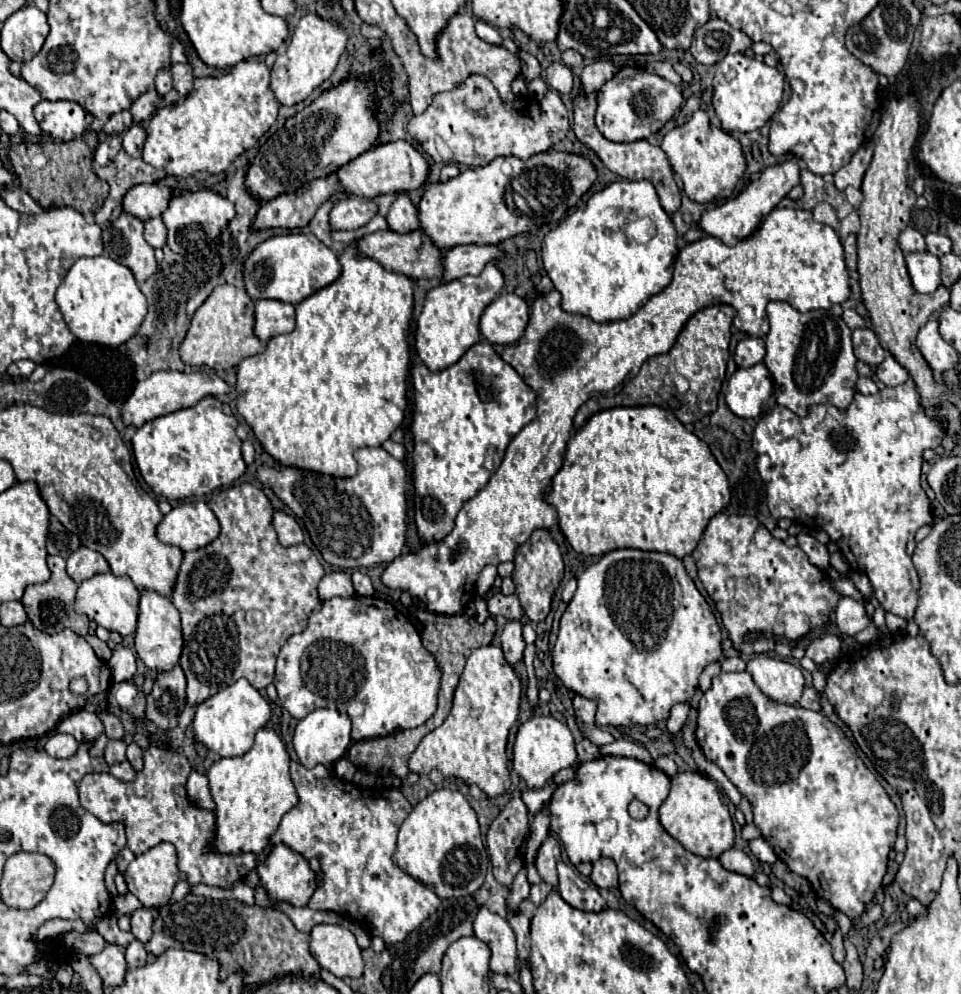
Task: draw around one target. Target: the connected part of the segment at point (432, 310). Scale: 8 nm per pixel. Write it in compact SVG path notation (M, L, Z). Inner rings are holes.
M490 262L480 276L462 276L452 282L444 282L432 288L426 294L422 314L416 322L416 354L426 364L430 372L440 372L460 360L460 356L480 340L478 320L484 308L496 298L500 288L504 286L502 272Z

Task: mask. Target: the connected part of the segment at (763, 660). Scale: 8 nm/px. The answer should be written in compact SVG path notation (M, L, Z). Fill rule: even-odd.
M760 654L748 662L746 672L768 698L782 704L796 704L800 700L804 690L804 676L798 666L776 660L768 654Z

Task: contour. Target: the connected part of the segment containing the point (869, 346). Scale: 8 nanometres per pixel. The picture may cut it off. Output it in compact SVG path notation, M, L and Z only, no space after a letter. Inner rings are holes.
M856 328L852 330L852 346L854 346L854 354L858 360L868 362L870 366L878 366L886 352L880 348L880 342L876 338L876 334L870 328Z

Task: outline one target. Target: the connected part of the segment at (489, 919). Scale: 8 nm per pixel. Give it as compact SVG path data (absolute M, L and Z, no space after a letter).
M486 906L480 908L476 920L474 920L474 936L488 944L492 958L490 958L490 970L500 974L514 974L516 972L516 938L512 934L512 928L508 926L508 920L490 912Z

